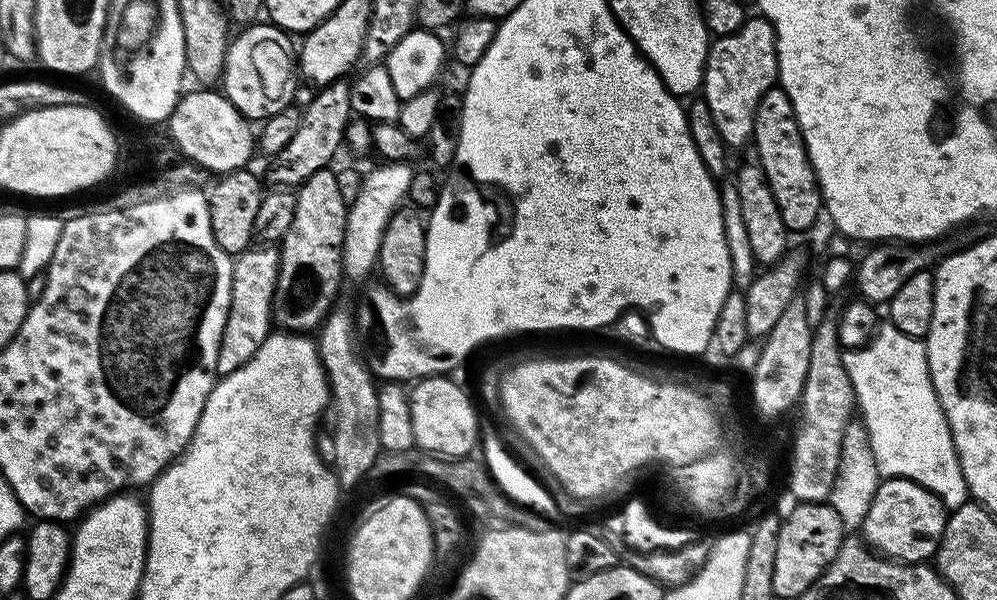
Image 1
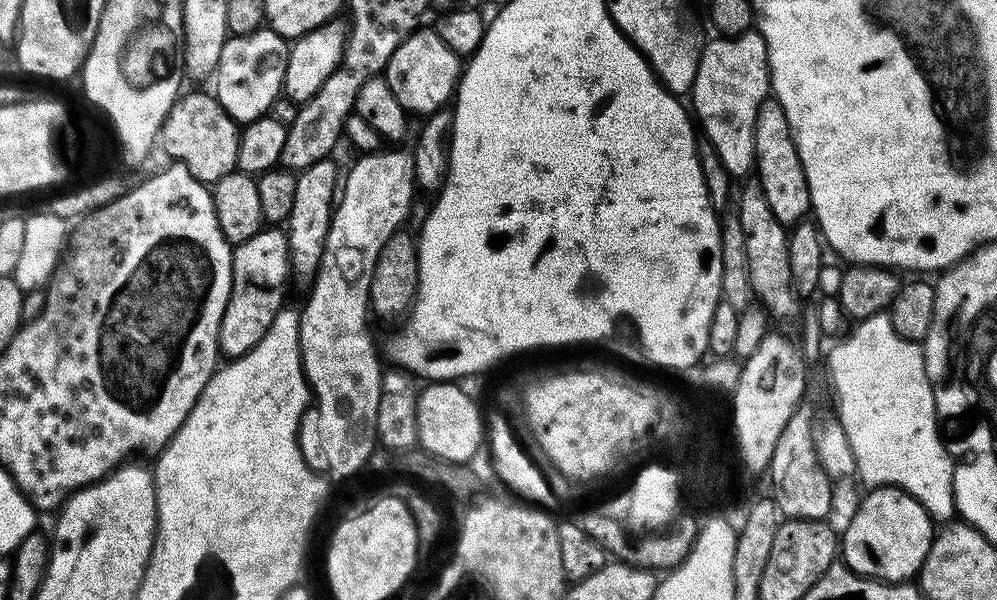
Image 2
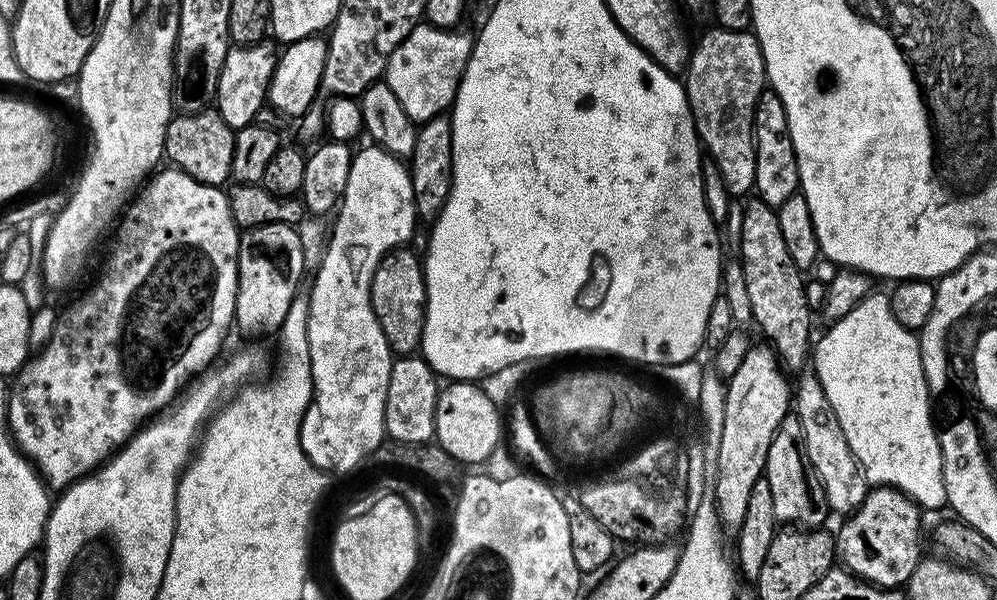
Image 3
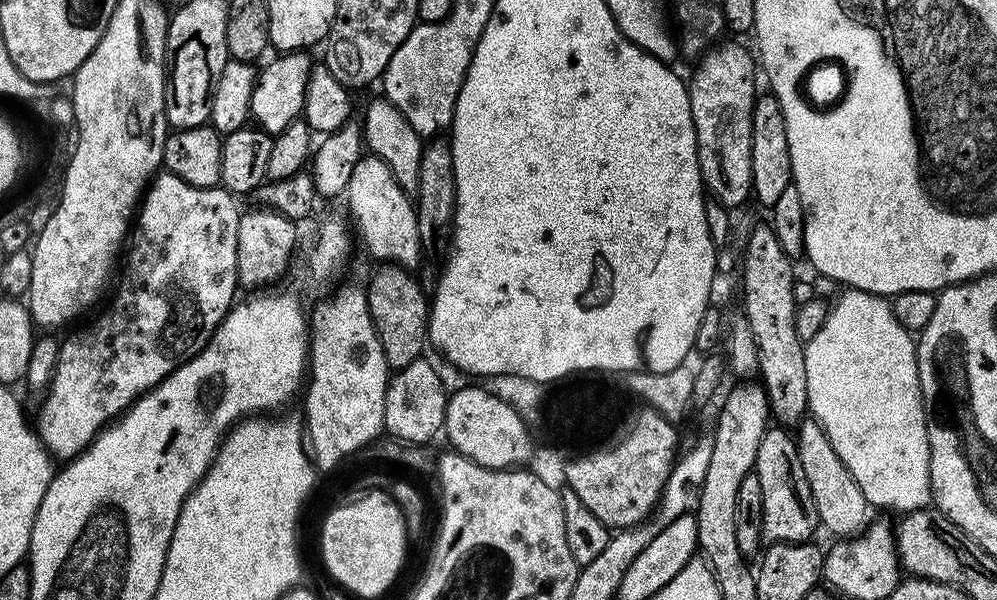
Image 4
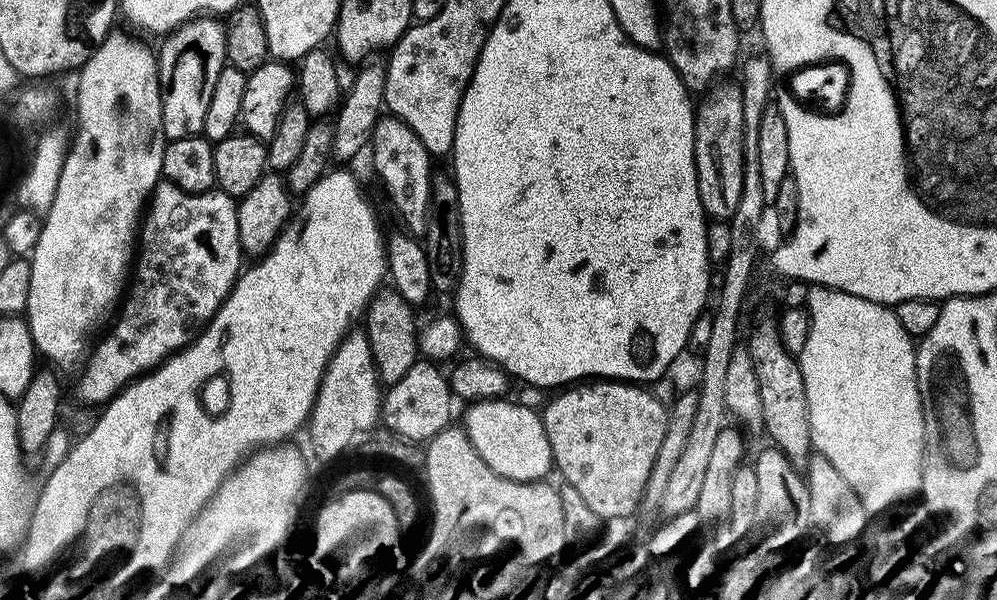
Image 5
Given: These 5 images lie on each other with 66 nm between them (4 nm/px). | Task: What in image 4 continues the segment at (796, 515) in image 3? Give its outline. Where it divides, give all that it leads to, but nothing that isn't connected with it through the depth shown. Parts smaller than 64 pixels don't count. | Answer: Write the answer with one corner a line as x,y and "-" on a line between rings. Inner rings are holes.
780,426
769,427
765,432
758,448
758,458
754,475
758,482
762,482
762,504
764,506
764,540
774,544
802,544
813,539
816,528
821,527
818,507
814,502
814,495
810,490
810,483
806,480
805,471
802,470
797,437
791,431

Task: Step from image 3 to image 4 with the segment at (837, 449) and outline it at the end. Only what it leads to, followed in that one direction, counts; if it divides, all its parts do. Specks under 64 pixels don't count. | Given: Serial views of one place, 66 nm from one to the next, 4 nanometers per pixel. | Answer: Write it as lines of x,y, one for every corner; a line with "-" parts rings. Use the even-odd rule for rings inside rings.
811,416
805,417
797,427
796,437
802,470
810,483
821,525
840,538
857,535
867,525
868,512
870,513
870,505
861,488
854,482
853,476
846,470
845,463
830,445
825,432
815,419

